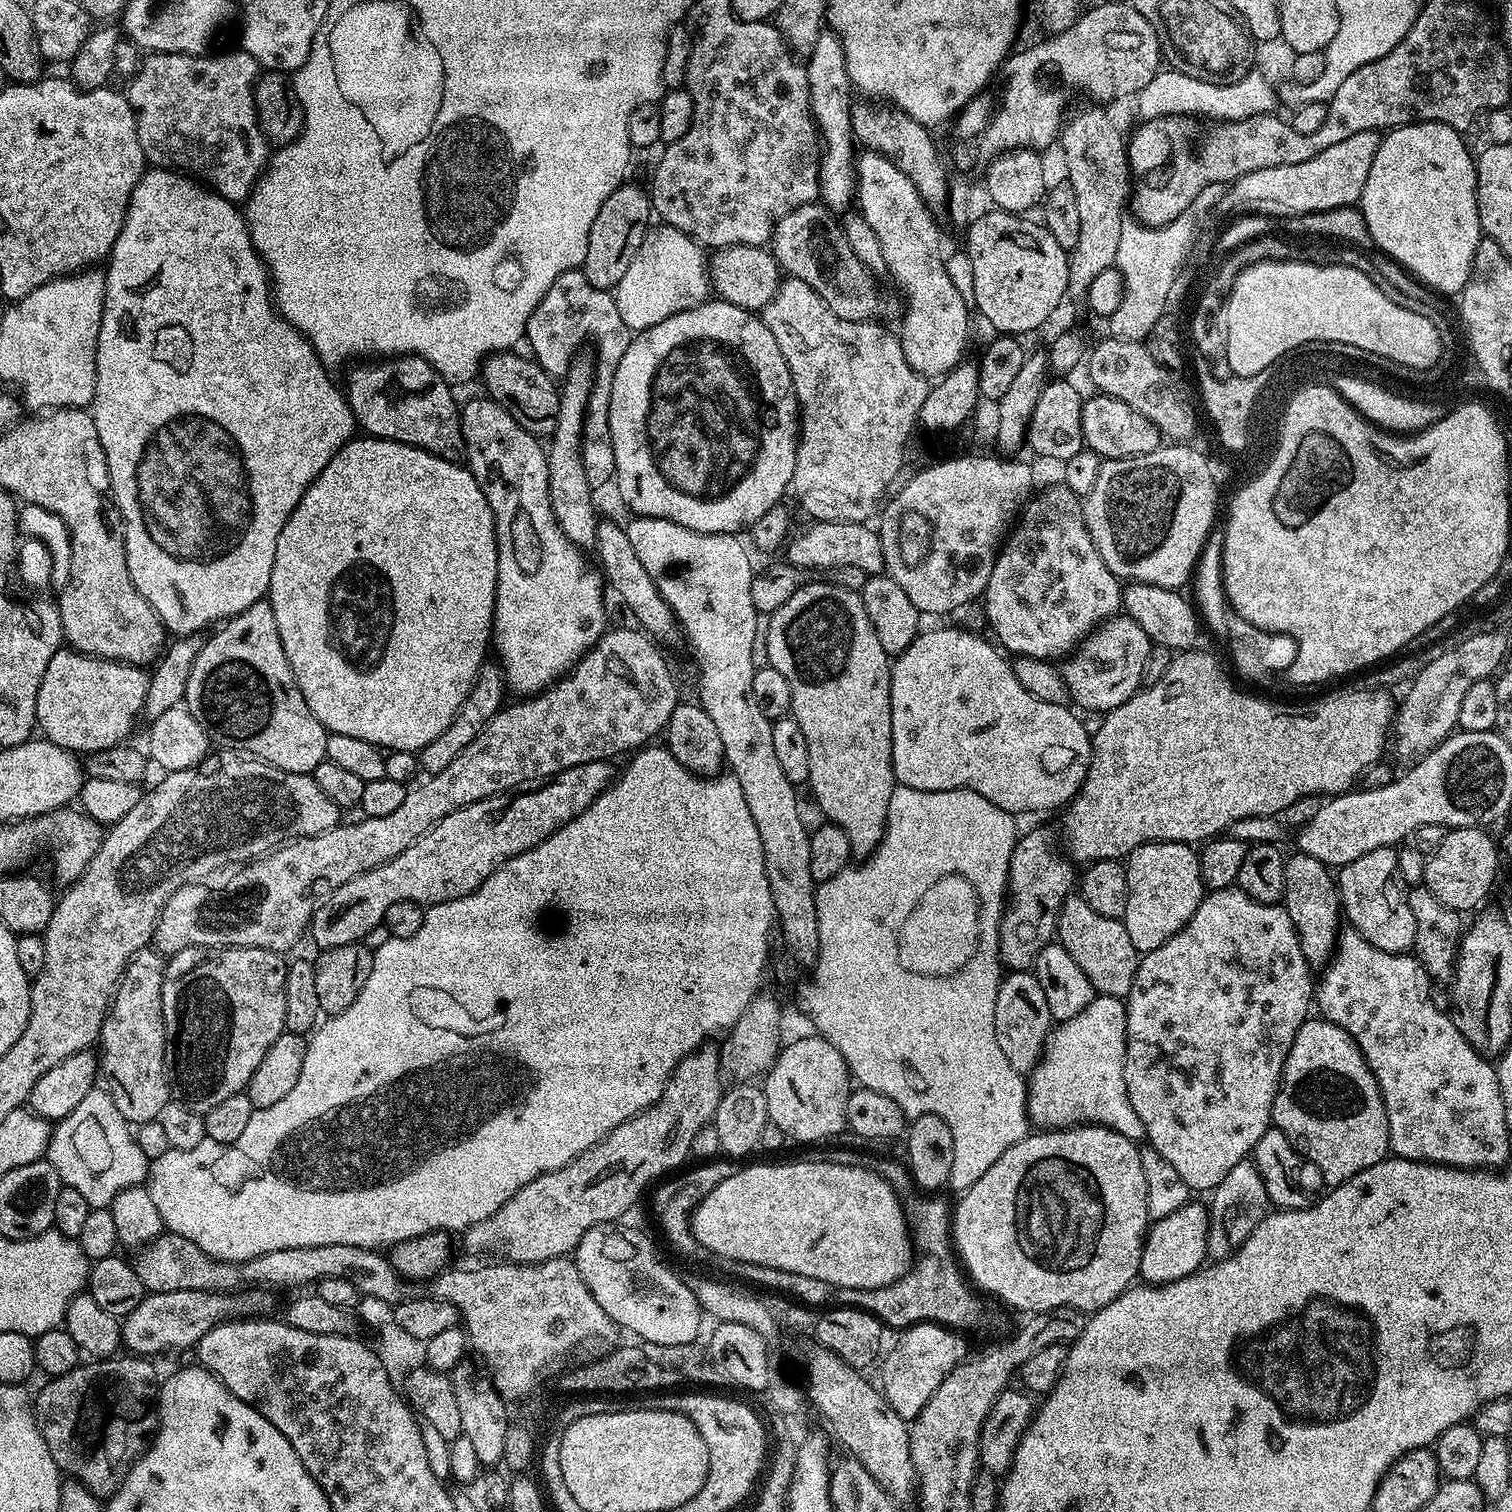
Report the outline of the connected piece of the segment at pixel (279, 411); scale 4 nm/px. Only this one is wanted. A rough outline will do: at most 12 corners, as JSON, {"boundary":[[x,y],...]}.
{"boundary":[[149,167],[90,411],[176,638],[358,432],[233,201]]}

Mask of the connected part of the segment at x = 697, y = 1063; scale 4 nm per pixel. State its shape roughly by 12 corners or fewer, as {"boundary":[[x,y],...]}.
{"boundary":[[719,1055],[533,1178],[486,1228],[511,1263],[567,1257],[689,1159],[722,1095]]}

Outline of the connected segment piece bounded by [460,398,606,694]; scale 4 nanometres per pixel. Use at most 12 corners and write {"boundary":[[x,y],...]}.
{"boundary":[[460,408],[496,523],[494,654],[538,694],[600,641],[606,581],[552,509],[546,448]]}

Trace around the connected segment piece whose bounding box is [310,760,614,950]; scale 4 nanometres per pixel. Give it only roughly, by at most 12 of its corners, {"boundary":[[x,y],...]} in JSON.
{"boundary":[[607,760],[479,800],[338,886],[317,949],[478,890],[612,785]]}

